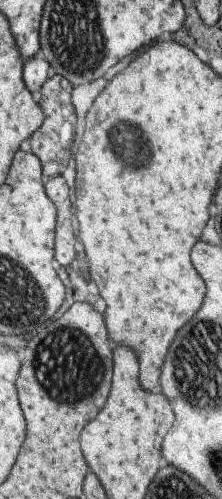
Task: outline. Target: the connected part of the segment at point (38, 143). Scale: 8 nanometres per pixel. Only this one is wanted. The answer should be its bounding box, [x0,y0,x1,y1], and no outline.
[29,73,77,177]

